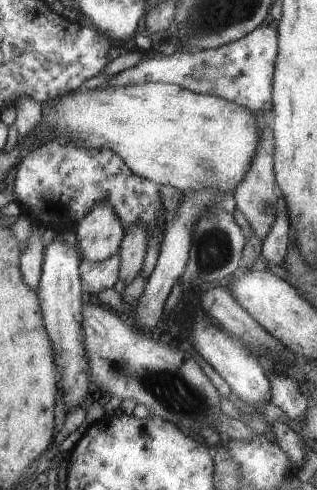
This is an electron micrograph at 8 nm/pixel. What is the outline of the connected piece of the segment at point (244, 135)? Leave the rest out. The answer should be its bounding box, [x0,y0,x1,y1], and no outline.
[18,83,258,193]

